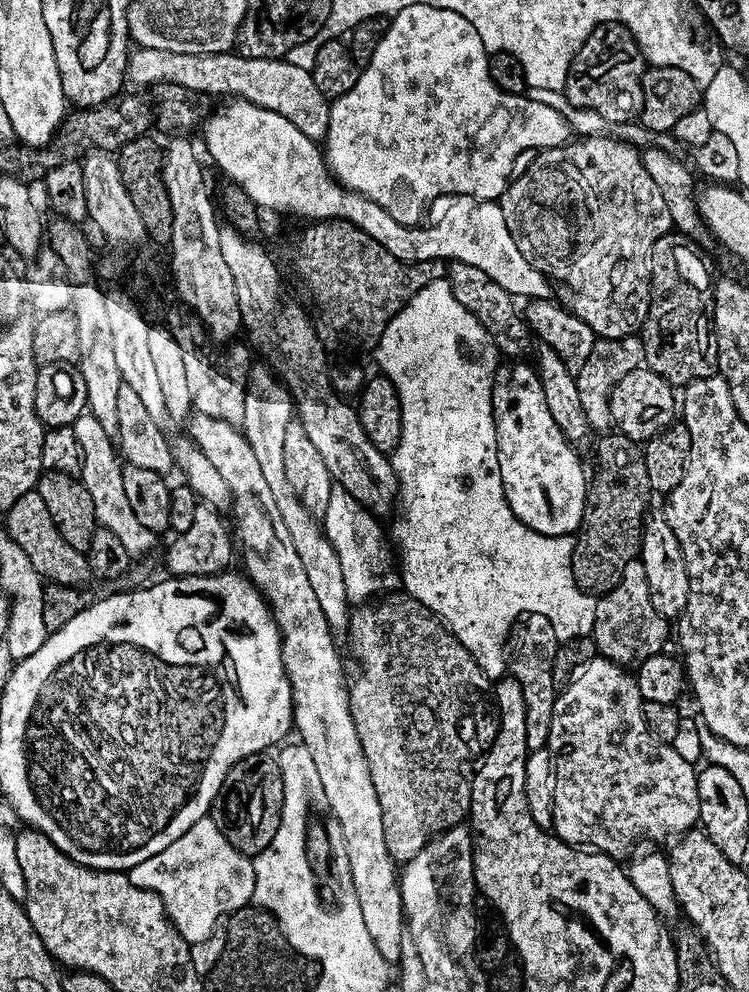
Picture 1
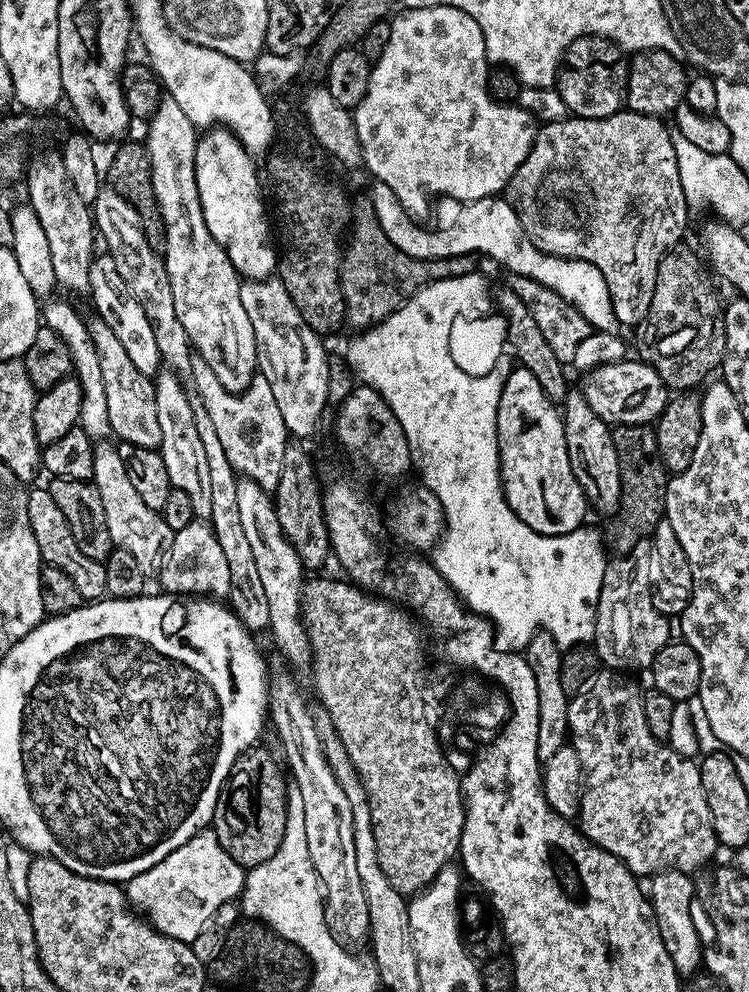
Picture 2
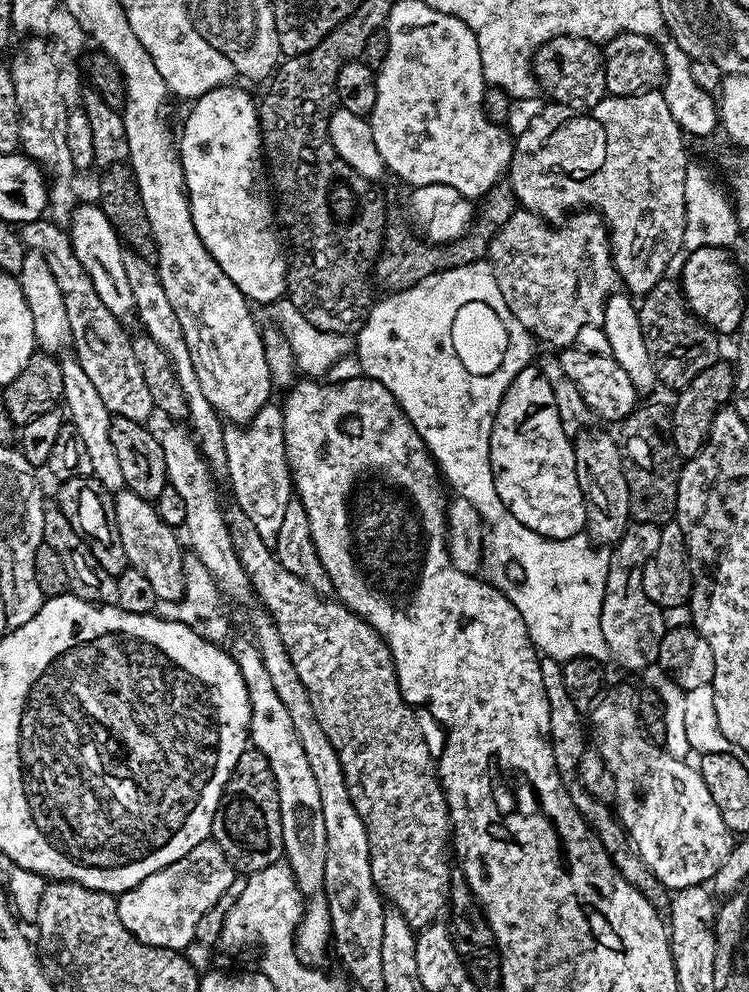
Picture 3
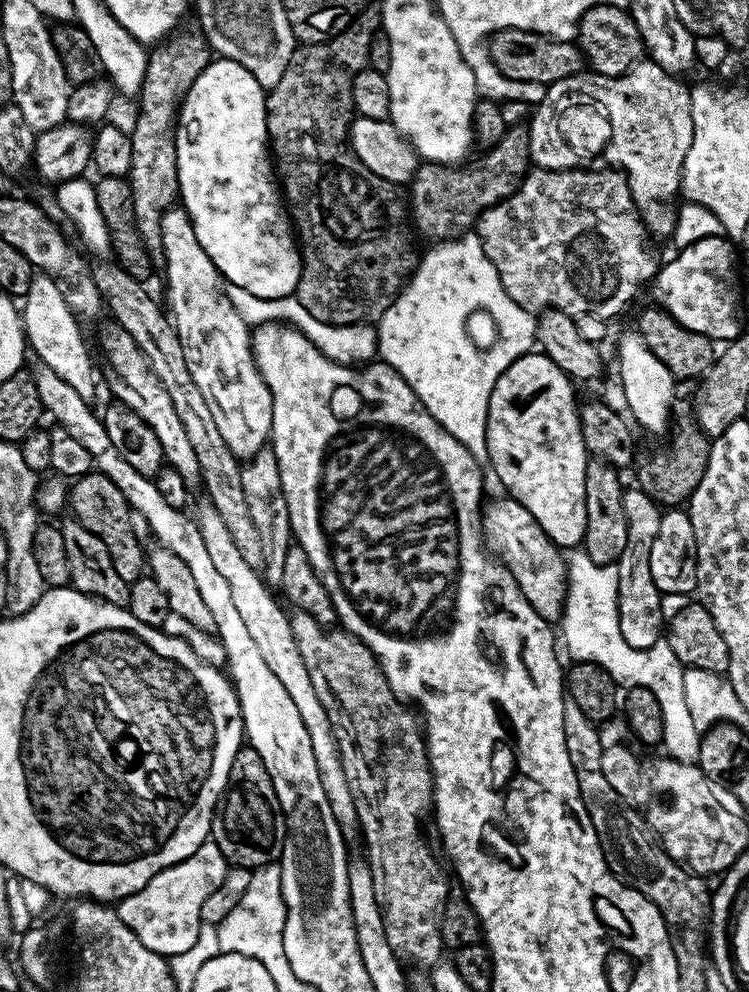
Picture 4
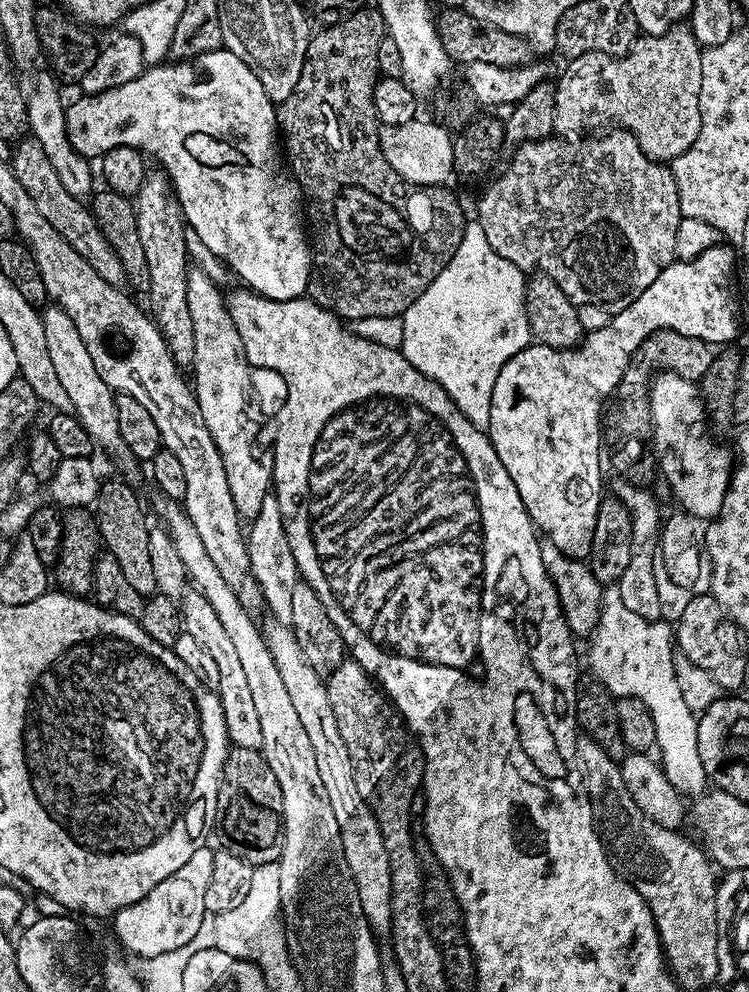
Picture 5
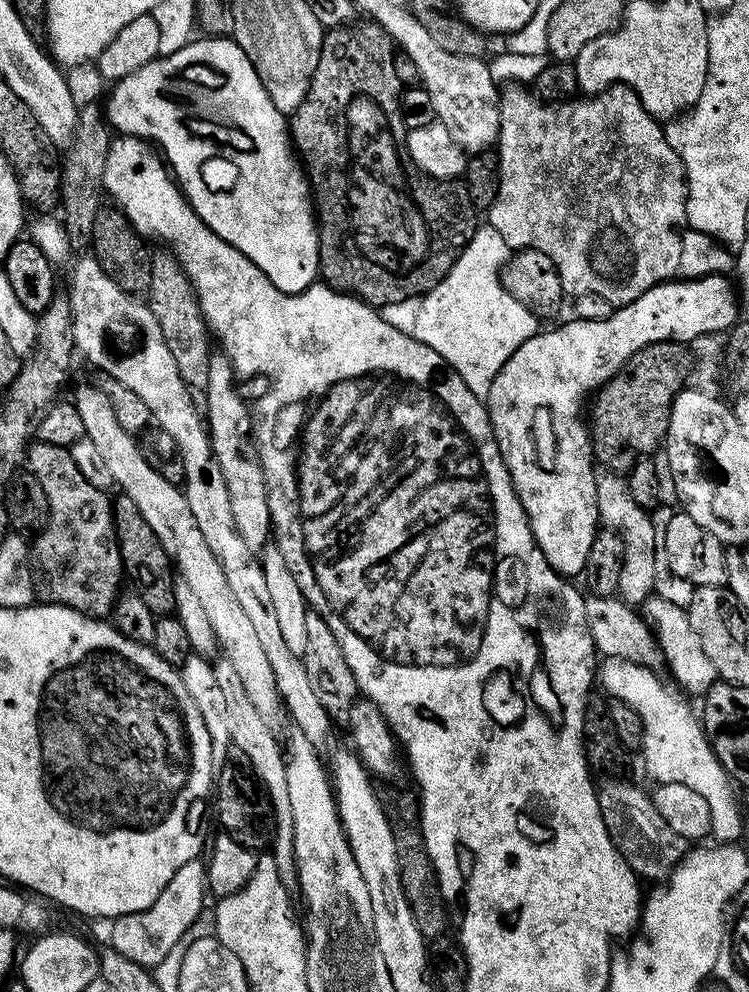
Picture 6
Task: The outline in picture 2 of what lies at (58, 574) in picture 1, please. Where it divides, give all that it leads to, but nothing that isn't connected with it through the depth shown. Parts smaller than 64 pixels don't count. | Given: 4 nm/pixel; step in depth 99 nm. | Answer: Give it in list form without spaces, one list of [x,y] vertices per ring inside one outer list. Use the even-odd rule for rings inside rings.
[[[47,487],[31,489],[28,492],[28,517],[30,530],[34,530],[34,542],[38,542],[41,561],[45,565],[62,570],[62,574],[66,574],[66,578],[74,582],[74,590],[78,590],[81,601],[95,602],[101,599],[106,593],[104,564],[90,558],[81,550],[66,514],[62,514],[62,510],[54,502],[51,491]]]

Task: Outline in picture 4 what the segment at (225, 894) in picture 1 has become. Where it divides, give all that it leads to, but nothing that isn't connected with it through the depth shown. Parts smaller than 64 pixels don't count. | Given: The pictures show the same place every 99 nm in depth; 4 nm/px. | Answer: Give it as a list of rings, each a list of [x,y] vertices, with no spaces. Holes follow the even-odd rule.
[[[206,842],[182,862],[154,874],[142,890],[124,897],[119,901],[118,911],[122,922],[134,930],[138,942],[158,955],[171,958],[190,950],[200,933],[202,923],[202,902],[210,898],[213,888],[228,873],[229,862],[218,850],[214,842]]]

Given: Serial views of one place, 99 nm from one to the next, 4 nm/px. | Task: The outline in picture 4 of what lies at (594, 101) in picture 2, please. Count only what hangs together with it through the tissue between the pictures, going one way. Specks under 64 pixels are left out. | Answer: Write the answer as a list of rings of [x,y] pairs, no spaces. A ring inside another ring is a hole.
[[[524,26],[496,31],[490,37],[490,55],[501,69],[506,70],[508,79],[537,86],[547,86],[568,75],[578,75],[586,68],[584,54],[575,43],[539,36]]]

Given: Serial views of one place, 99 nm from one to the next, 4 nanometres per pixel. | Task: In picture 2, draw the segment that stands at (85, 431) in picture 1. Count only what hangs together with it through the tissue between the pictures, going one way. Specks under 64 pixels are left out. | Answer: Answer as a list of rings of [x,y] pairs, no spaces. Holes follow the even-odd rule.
[[[100,442],[93,447],[94,470],[91,483],[98,490],[98,498],[102,498],[104,511],[104,527],[108,530],[108,539],[117,548],[130,550],[134,558],[144,569],[152,570],[159,565],[164,549],[172,542],[172,529],[167,525],[165,517],[160,512],[150,510],[146,502],[142,502],[138,490],[134,490],[132,475],[128,472],[125,457],[115,448],[115,443]]]

